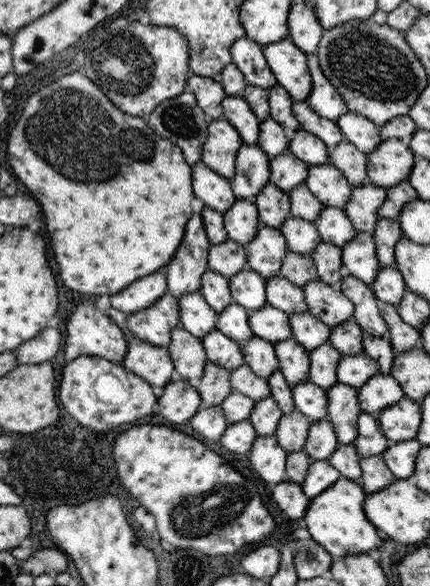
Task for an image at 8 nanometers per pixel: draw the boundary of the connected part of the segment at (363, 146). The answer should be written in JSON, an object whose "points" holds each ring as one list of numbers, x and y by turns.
{"points":[[346,111,346,113,339,115,335,124,342,132,343,139,352,143,362,153,372,153,381,141,378,128,374,123,368,121,366,117,362,117,362,115,358,115,358,113]]}

